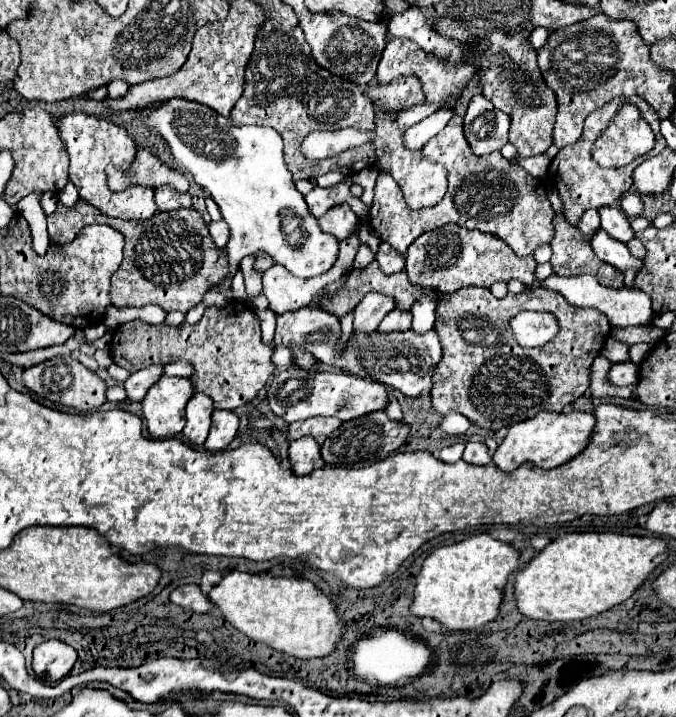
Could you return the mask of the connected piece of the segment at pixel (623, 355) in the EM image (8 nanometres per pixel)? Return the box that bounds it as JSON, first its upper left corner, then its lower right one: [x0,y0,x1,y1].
[601,339,629,363]

